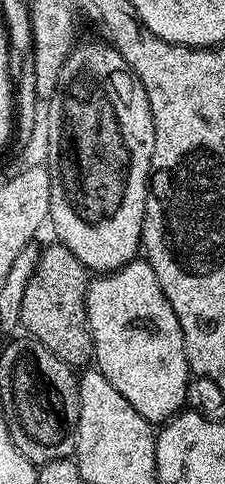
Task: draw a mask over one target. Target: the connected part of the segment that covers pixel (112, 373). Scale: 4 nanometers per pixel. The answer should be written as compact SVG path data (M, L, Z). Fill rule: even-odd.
M135 257L123 267L103 274L86 288L86 316L90 326L90 336L94 342L94 358L96 370L117 389L151 425L162 425L174 418L187 406L186 386L192 380L192 372L188 365L184 337L180 329L180 321L176 321L176 313L172 305L164 297L160 289L160 281L156 281L156 273L152 273L152 265L145 258Z

